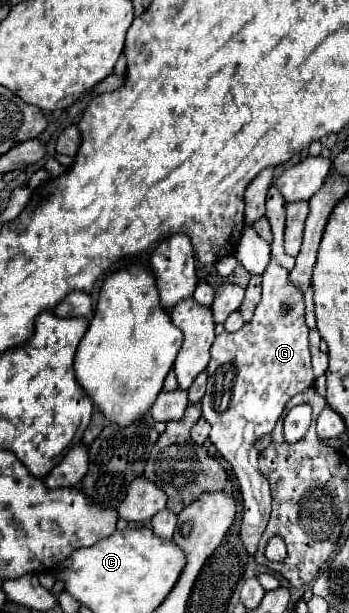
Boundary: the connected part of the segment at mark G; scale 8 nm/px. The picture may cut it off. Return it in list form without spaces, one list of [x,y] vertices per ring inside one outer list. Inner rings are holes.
[[[269,260],[267,270],[263,272],[263,296],[251,322],[237,332],[223,330],[215,338],[207,370],[207,392],[201,400],[203,418],[211,424],[211,444],[219,450],[219,456],[231,466],[239,480],[243,496],[243,522],[239,536],[247,552],[253,556],[271,514],[269,482],[259,472],[255,440],[275,428],[291,396],[315,384],[303,292],[297,286],[291,286],[287,268]]]

